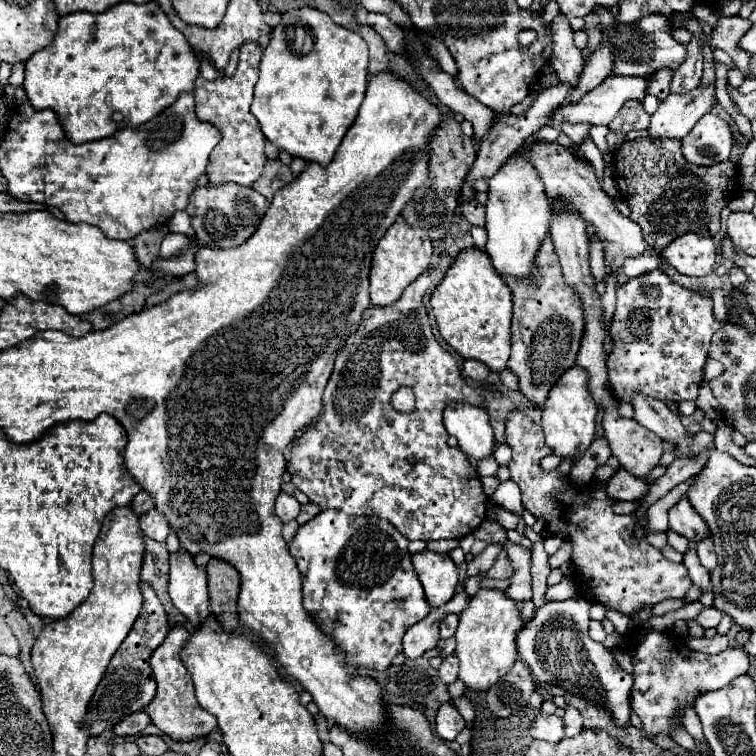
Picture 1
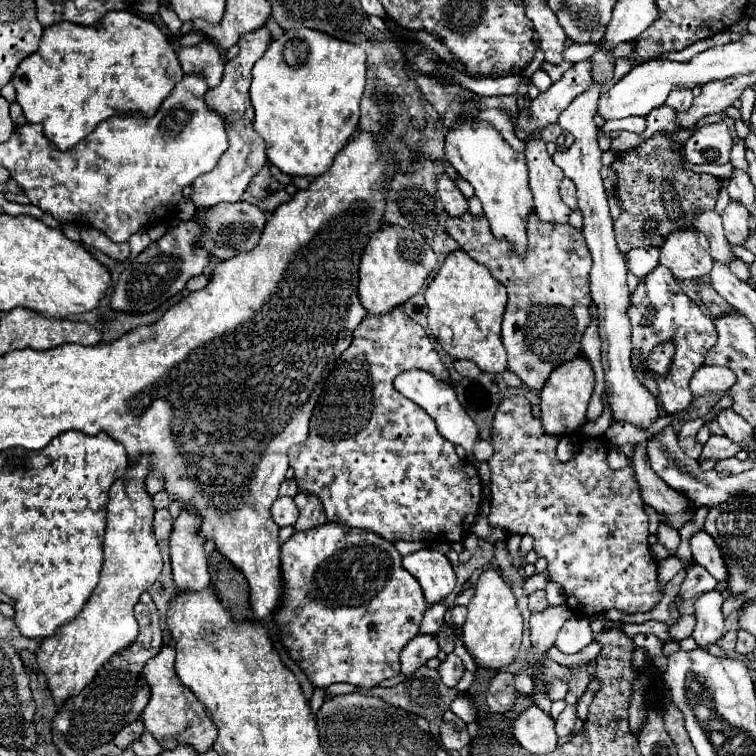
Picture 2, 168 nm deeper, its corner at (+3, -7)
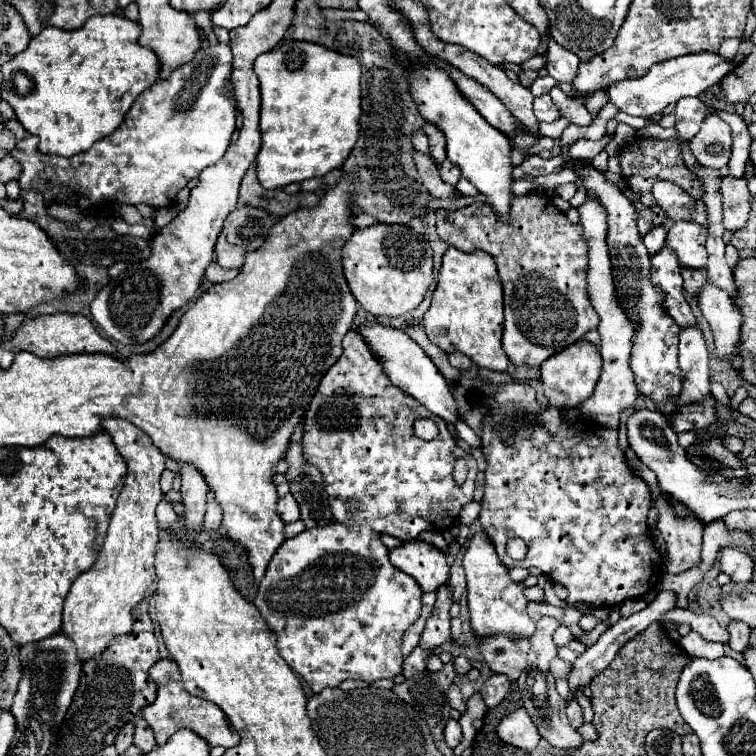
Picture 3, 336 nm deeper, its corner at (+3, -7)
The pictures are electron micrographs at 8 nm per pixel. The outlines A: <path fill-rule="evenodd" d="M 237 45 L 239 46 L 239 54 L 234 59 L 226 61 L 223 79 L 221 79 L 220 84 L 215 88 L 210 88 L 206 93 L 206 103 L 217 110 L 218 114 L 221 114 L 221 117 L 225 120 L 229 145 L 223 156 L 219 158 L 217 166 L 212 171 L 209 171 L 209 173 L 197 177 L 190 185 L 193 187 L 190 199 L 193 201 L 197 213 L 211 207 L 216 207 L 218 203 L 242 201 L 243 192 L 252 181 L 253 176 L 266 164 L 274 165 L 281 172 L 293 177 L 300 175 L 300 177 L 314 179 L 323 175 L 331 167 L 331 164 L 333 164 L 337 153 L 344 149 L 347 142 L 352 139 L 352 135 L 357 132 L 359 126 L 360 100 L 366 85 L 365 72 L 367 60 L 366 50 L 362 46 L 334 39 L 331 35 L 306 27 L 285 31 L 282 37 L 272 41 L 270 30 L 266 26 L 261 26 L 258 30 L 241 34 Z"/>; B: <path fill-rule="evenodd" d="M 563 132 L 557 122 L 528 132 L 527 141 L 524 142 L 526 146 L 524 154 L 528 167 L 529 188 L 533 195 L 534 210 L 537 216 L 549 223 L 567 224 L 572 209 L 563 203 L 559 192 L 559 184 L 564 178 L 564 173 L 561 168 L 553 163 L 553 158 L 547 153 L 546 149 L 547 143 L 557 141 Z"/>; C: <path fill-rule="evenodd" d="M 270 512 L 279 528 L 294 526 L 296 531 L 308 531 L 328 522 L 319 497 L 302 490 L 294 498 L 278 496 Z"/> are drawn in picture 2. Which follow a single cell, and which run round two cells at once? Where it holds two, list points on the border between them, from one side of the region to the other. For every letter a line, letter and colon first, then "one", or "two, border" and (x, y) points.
A: two, border (272, 41), (254, 63), (249, 86), (254, 113), (252, 126), (264, 141), (268, 163)
B: one
C: two, border (294, 498), (299, 512), (294, 525)

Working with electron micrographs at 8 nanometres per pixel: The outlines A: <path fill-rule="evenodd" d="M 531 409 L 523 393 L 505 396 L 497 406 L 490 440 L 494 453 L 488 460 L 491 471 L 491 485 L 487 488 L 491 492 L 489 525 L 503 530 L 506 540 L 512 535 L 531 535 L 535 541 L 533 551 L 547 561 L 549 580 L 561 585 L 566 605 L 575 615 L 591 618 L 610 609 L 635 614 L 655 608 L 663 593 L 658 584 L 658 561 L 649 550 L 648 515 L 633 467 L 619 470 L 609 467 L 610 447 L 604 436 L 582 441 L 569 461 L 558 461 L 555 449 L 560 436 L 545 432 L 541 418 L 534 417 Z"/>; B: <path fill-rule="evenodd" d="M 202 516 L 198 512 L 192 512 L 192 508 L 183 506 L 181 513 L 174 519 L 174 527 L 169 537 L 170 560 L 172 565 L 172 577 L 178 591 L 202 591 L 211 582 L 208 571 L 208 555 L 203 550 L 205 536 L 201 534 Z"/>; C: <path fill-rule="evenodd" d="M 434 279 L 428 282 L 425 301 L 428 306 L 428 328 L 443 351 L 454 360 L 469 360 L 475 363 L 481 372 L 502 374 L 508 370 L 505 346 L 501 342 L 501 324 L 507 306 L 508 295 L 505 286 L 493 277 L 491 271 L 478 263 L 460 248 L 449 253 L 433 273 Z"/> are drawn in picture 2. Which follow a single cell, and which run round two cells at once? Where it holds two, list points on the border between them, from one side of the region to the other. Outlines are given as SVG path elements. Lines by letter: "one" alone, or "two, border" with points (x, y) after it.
A: one
B: one
C: one

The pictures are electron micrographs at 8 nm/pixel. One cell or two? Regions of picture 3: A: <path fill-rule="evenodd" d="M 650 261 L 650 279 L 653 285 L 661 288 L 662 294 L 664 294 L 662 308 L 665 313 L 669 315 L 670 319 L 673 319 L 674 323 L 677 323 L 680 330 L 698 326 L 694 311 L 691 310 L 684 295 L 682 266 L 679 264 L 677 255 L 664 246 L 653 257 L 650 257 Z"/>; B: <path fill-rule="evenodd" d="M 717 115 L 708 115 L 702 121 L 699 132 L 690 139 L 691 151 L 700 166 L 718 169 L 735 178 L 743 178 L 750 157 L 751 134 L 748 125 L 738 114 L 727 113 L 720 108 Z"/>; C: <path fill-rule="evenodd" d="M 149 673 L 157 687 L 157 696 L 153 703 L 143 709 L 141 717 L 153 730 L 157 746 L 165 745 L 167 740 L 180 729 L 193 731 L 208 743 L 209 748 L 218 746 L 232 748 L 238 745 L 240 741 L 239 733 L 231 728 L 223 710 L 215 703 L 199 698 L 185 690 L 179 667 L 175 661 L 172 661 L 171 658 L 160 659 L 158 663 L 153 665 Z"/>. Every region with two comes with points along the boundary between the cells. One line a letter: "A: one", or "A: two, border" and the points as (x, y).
A: one
B: two, border (717, 116), (727, 124), (731, 134), (730, 157), (726, 162), (724, 171)
C: one

